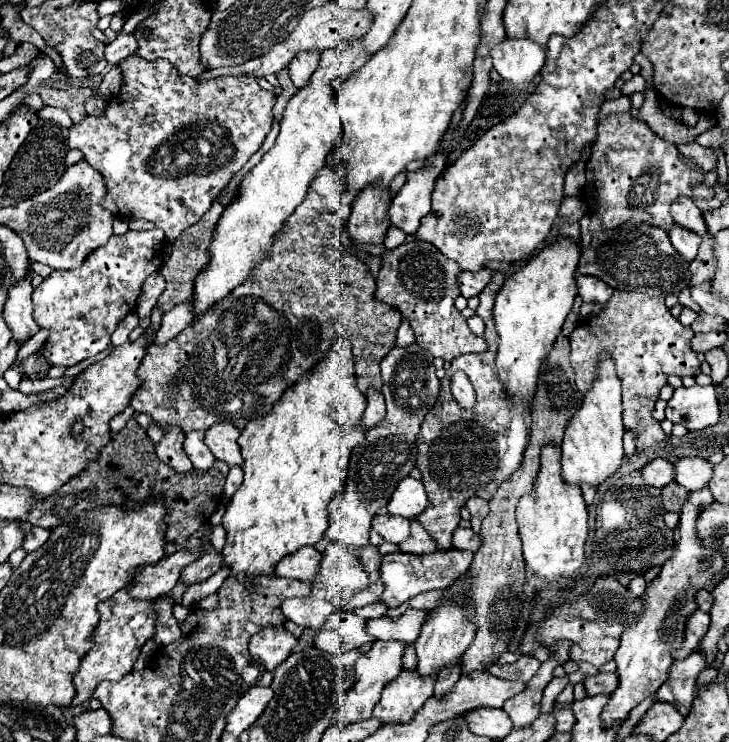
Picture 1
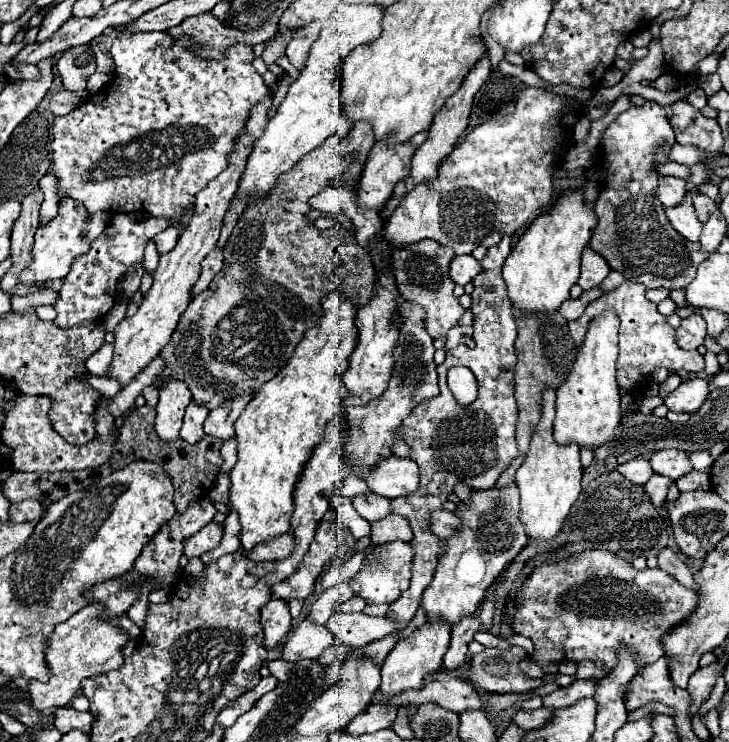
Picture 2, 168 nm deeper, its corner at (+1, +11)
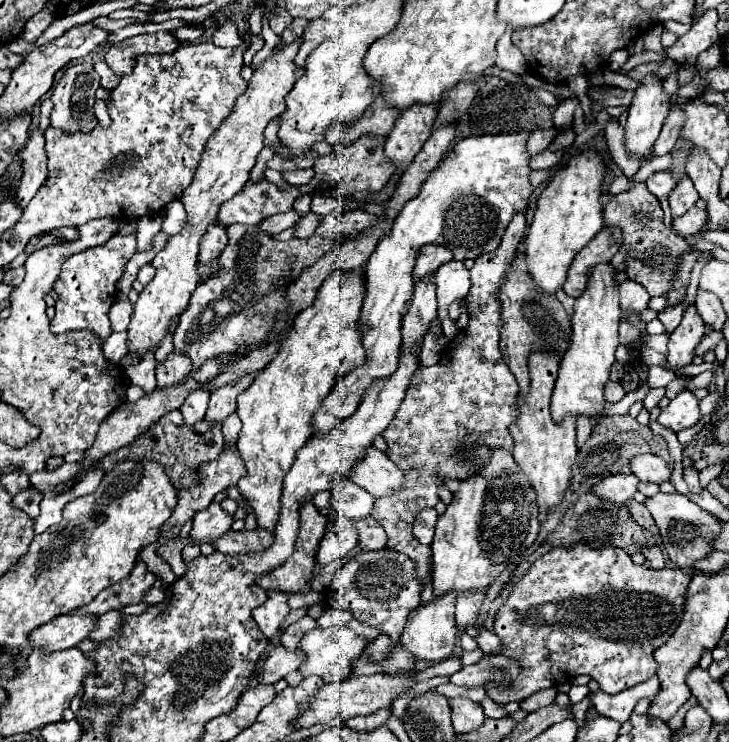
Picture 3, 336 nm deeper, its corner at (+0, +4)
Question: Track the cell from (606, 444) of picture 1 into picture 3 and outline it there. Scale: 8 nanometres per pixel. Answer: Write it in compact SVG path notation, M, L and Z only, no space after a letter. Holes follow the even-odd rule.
M597 264L593 268L583 296L575 300L575 312L571 316L571 342L561 360L559 376L551 396L551 416L561 420L563 414L585 414L591 420L603 412L603 386L609 380L611 364L615 362L615 348L619 346L619 282L615 280L615 268L611 264Z

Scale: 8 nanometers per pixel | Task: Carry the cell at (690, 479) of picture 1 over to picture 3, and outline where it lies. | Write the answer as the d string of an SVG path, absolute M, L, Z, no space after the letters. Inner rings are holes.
M637 454L629 460L629 470L641 482L661 484L671 478L671 468L655 454Z

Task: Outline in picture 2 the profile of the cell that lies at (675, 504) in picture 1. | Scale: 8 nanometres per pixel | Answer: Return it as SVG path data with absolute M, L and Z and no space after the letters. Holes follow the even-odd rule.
M652 475L650 481L646 483L646 491L656 509L660 509L660 503L666 501L666 493L668 493L670 485L672 485L672 479L668 479L664 475Z

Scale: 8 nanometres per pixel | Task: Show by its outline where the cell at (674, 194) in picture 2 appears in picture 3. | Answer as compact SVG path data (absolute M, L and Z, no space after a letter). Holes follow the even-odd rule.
M655 172L647 180L649 180L649 192L655 194L657 198L659 196L669 196L673 186L677 184L669 172Z

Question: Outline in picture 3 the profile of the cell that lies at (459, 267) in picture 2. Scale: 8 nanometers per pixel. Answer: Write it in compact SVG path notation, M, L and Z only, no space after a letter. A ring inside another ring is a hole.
M449 260L435 272L435 284L437 284L438 318L442 322L443 334L453 340L460 330L448 314L449 304L455 300L463 300L469 292L469 270L463 266L463 262Z

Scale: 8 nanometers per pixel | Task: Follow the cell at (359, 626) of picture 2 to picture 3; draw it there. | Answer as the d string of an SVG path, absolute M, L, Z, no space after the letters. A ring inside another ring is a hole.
M335 626L335 628L315 628L307 632L297 646L299 652L305 654L303 664L299 666L301 676L319 676L323 682L341 682L349 676L349 662L357 658L365 648L365 642L349 628L345 626Z

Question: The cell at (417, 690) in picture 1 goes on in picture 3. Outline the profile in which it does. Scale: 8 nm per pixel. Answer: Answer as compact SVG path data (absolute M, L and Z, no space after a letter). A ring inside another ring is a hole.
M447 592L441 598L433 598L431 602L421 604L415 612L407 616L407 624L401 636L401 644L417 658L427 662L441 662L453 654L453 646L457 642L457 626L455 626L455 592Z

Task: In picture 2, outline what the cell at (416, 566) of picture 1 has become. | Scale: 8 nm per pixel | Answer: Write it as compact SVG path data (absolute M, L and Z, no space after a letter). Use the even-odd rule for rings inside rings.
M392 541L384 545L376 545L372 553L364 559L358 575L352 581L352 589L356 595L364 597L366 603L394 603L402 591L410 585L410 569L412 569L414 549L410 543Z

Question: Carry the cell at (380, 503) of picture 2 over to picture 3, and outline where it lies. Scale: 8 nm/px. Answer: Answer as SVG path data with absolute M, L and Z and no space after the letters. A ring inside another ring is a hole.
M335 476L335 480L331 480L331 494L333 494L331 508L337 514L345 518L369 518L375 498L369 496L351 480Z

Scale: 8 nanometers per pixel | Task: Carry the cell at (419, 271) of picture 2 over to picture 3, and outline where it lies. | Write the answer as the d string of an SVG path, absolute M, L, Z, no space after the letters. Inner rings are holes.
M425 244L417 256L417 264L413 270L415 282L419 278L433 278L433 272L437 272L437 268L445 262L449 262L453 258L453 254L449 252L449 248L439 246L439 244Z

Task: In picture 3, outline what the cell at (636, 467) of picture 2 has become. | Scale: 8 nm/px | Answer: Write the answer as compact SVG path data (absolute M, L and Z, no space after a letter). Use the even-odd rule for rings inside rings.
M615 474L609 478L603 478L599 484L595 484L591 490L595 496L601 496L603 500L609 500L611 504L621 504L637 492L639 480L633 474Z

